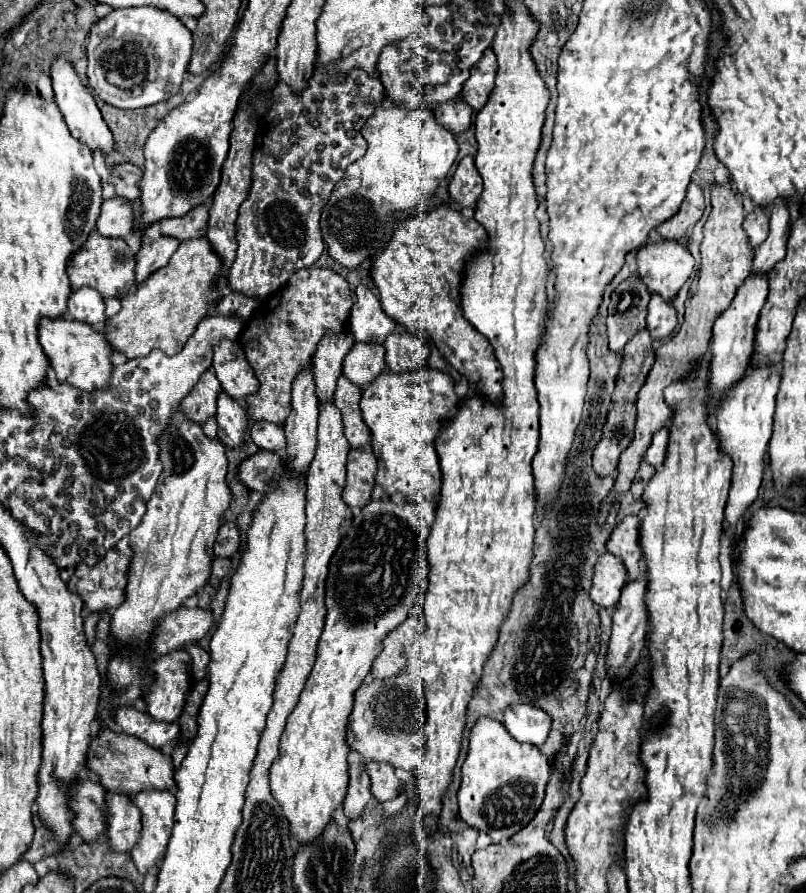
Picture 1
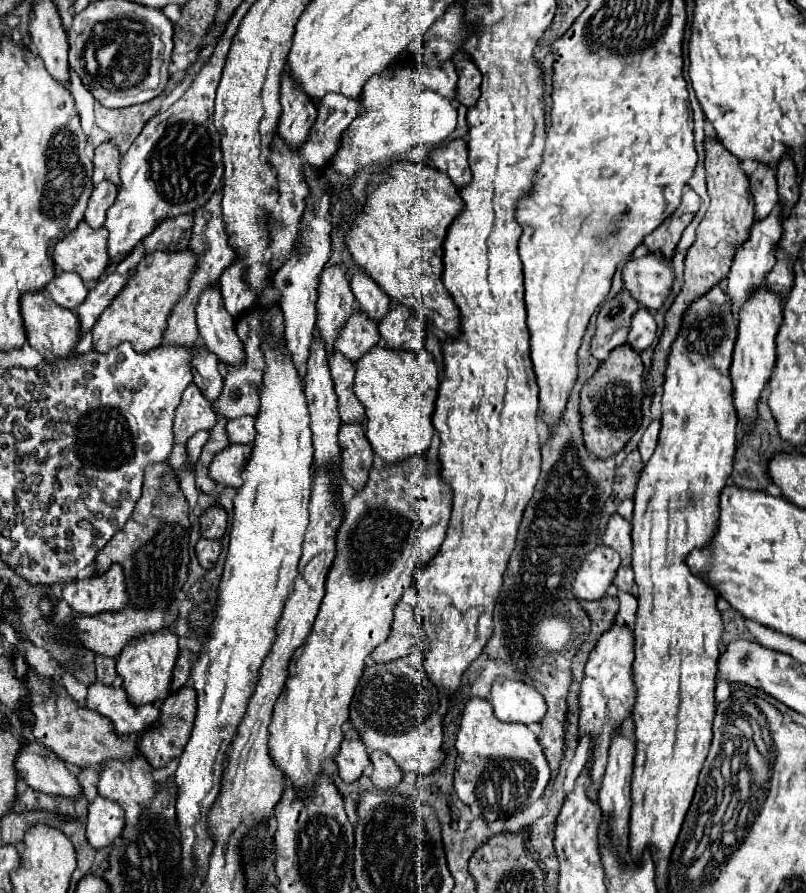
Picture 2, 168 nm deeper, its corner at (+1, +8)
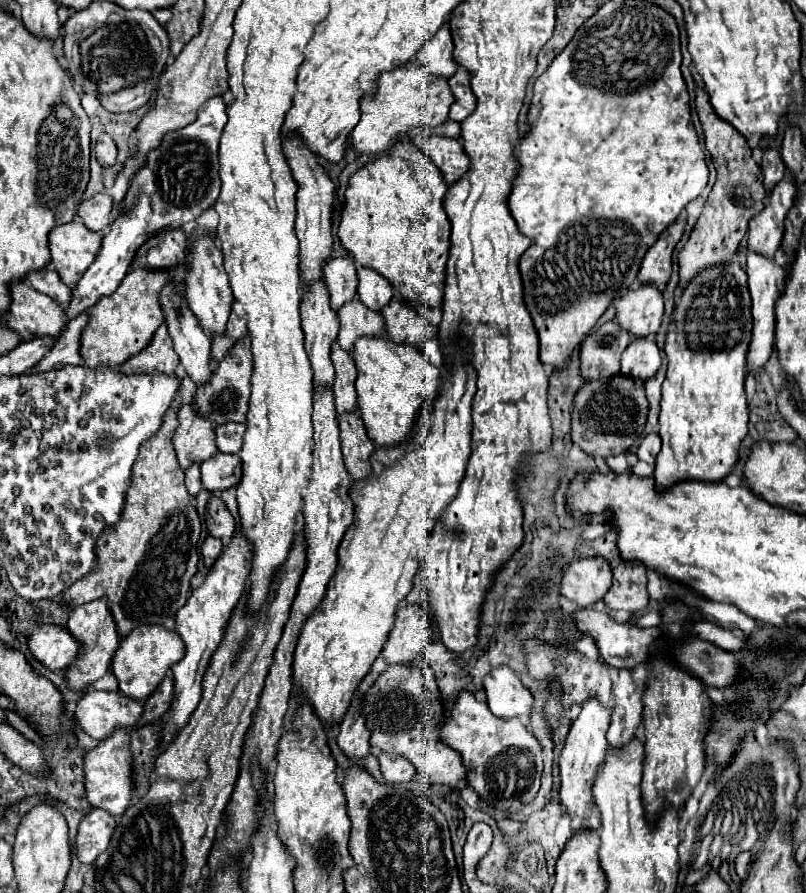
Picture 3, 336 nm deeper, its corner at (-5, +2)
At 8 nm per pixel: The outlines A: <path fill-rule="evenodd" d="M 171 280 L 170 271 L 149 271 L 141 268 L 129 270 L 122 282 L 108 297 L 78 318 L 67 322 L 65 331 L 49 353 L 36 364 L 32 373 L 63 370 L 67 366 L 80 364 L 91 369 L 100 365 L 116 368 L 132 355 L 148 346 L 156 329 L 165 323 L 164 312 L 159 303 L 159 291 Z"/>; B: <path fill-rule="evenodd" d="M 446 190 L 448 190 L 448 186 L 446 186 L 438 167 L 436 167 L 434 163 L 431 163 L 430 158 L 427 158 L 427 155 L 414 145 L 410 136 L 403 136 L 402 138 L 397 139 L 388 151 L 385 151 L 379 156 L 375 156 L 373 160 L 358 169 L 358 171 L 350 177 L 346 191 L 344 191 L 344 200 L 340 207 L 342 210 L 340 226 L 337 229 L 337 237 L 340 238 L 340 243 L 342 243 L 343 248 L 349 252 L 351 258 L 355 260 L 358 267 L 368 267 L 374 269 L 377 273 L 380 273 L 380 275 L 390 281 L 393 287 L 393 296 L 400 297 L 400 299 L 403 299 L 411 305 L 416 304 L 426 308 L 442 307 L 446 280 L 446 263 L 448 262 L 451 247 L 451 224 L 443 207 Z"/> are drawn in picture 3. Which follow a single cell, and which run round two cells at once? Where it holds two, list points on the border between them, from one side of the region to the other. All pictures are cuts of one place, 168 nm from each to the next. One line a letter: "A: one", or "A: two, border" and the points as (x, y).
A: two, border (87, 311), (87, 320), (79, 335), (78, 351), (83, 363)
B: one

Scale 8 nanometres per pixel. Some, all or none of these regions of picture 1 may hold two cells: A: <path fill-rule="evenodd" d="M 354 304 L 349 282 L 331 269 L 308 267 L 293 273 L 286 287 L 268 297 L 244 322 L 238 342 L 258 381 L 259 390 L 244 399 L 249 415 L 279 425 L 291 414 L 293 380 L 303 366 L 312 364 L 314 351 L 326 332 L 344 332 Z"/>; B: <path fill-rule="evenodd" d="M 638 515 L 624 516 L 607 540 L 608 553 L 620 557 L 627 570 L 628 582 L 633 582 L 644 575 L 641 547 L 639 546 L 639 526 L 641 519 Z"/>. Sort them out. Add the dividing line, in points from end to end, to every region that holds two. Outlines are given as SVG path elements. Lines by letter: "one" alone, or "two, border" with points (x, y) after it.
A: one
B: one

